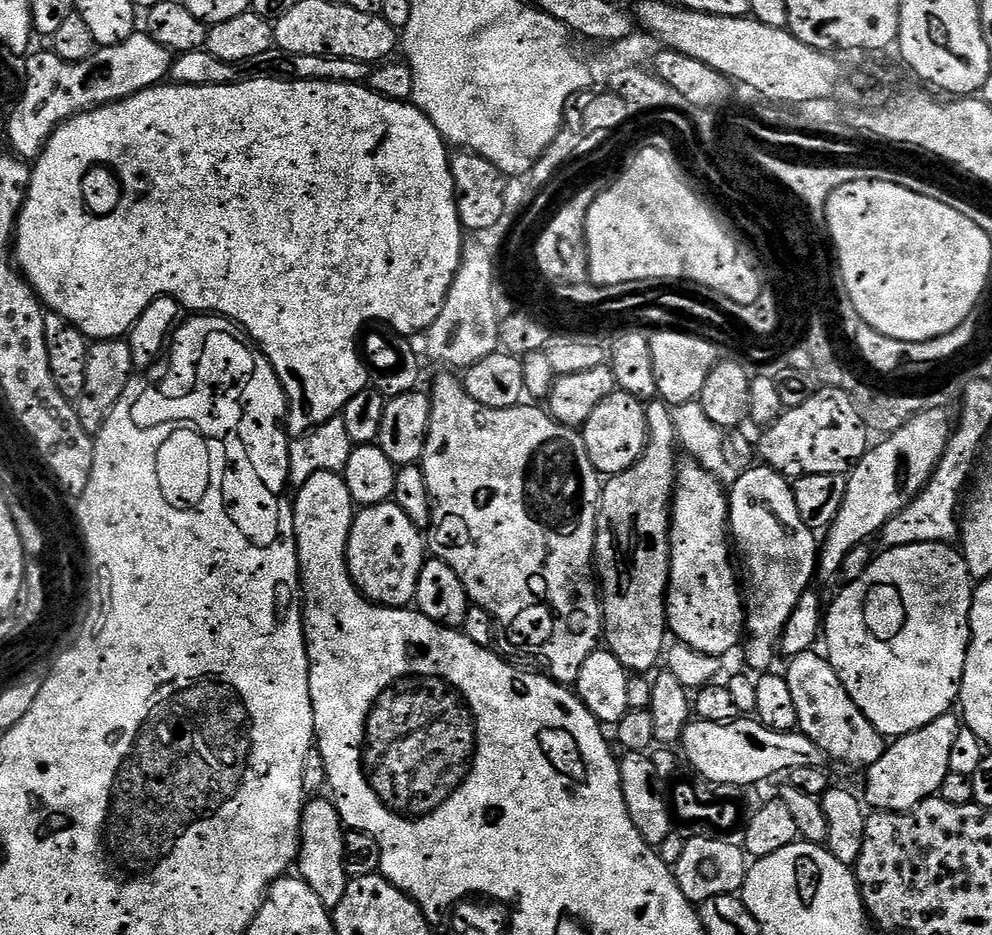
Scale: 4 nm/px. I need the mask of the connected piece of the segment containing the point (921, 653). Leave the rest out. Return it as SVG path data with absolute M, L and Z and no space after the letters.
M922 542L921 544L907 544L906 546L898 546L897 548L889 548L881 551L881 556L869 563L867 570L862 574L862 578L858 578L853 584L845 584L839 590L840 597L833 602L832 605L827 605L826 615L822 620L822 640L823 643L828 643L828 652L826 651L826 659L831 664L832 669L838 674L838 678L842 682L842 686L846 686L846 694L850 694L850 698L854 698L854 702L858 706L858 710L862 710L862 714L866 714L866 718L874 725L885 738L895 738L898 736L905 736L910 734L914 730L918 730L922 726L926 726L930 722L934 722L934 718L939 716L949 715L953 711L954 705L960 699L960 683L962 682L962 674L964 673L964 667L966 666L966 654L968 653L968 637L970 635L968 631L968 619L970 618L970 610L972 609L972 594L974 591L974 581L970 570L966 566L964 561L964 553L959 547L952 544L931 544L930 542Z

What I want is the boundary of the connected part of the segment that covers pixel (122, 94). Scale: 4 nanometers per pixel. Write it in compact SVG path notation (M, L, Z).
M138 30L126 42L118 42L114 46L97 47L96 53L82 62L66 62L58 58L58 54L51 50L45 52L33 51L26 60L26 79L22 84L22 95L17 99L16 108L8 119L6 139L12 143L11 151L15 155L29 161L35 161L37 156L44 153L49 138L55 134L61 124L65 124L80 112L90 112L94 108L101 108L104 104L113 104L116 100L125 100L147 88L165 83L172 71L173 53L166 46L154 42L154 38L147 31Z

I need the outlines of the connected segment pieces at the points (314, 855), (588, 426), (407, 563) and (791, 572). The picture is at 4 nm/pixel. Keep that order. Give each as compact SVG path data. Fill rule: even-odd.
M312 798L304 805L302 822L300 823L300 855L298 857L298 875L300 879L318 894L322 906L334 909L338 902L342 902L342 894L346 894L346 886L350 877L344 869L344 833L346 831L344 823L340 821L340 815L336 809L335 803L331 799L322 800L323 798Z
M614 391L594 409L594 414L586 418L582 429L586 442L586 454L601 477L617 476L630 470L644 455L648 444L648 419L645 401L634 398L622 391Z
M396 503L370 504L352 517L344 557L350 578L367 600L386 608L406 608L416 599L418 574L426 559L426 540Z
M758 464L746 472L741 471L731 483L728 492L728 527L732 537L735 553L740 562L742 577L742 594L745 605L744 658L753 669L753 673L762 674L778 657L779 642L784 635L786 625L798 602L809 591L811 580L816 576L819 563L819 539L815 531L806 526L799 517L798 506L795 505L792 484L780 472L768 465Z

